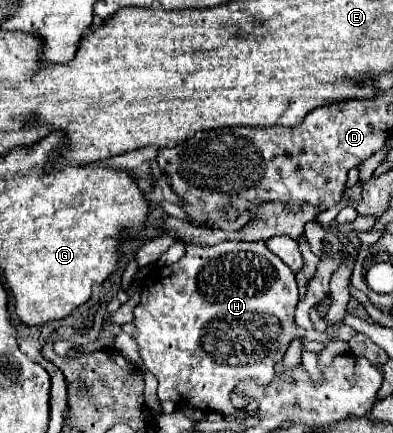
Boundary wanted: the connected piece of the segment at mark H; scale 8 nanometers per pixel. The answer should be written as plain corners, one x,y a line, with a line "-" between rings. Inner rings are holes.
221,242
217,246
187,246
187,254
171,264
171,266
159,266
155,268
145,282
145,290
141,294
141,302
137,304
137,308
133,310
133,326
137,328
137,334
133,336
137,346
139,346
139,354
143,358
143,364
157,376
159,380
159,388
157,388
157,396
159,400
171,400
177,406
191,406
197,410
213,410
219,412
223,416
235,415
242,413
252,413
257,409
257,402
250,398
248,405
244,408
235,408
231,404
231,390
235,388
235,384
243,378
261,378
263,384
269,384
273,380
275,374
275,364
283,360
285,350
289,346
289,342
293,338
307,338
313,340
311,334
315,332
307,332
307,330
299,330
295,324
295,306
299,302
299,292
297,292
297,282
295,282
295,274
293,270
283,264
283,260
279,256
275,256
265,242

